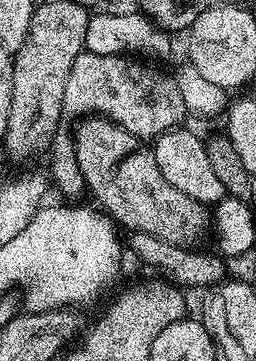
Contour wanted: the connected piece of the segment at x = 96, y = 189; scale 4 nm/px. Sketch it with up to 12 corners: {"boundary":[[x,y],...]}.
{"boundary":[[84,116],[70,137],[87,193],[117,227],[188,244],[205,203],[141,139]]}

